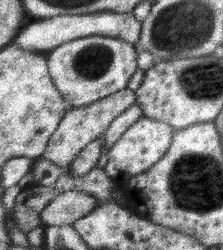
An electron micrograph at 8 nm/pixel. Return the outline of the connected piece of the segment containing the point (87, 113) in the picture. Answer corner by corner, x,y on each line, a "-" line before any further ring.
124,88
122,91
108,95
107,98
102,98
99,99
98,102
91,103
90,106
68,108
66,117
60,122
58,129
51,137
51,141
47,143
47,149
44,150
39,157
54,162
58,170
71,165
72,161
75,161
76,157
78,157
90,143
96,141
96,138
106,133
108,126
110,126
120,114
131,109
137,98
138,96
134,90

